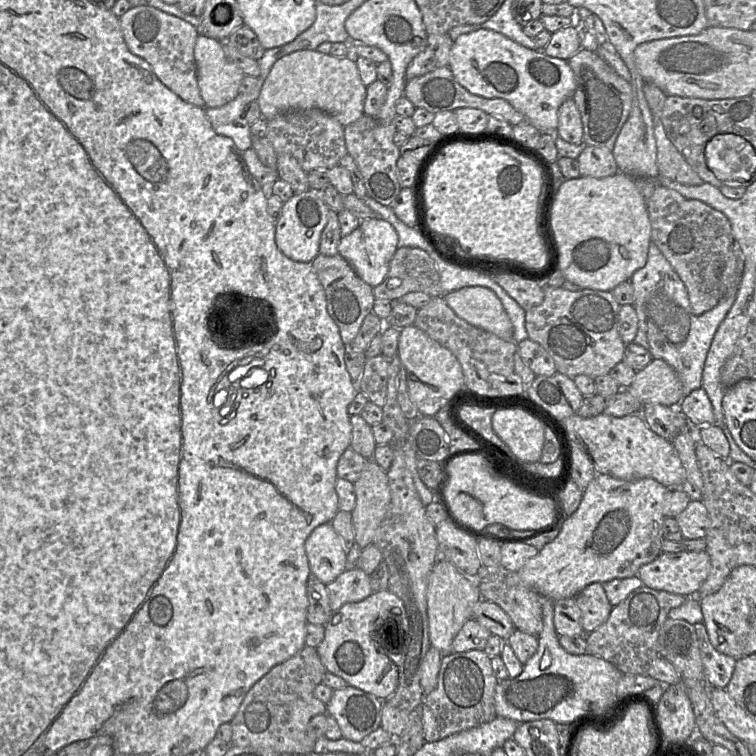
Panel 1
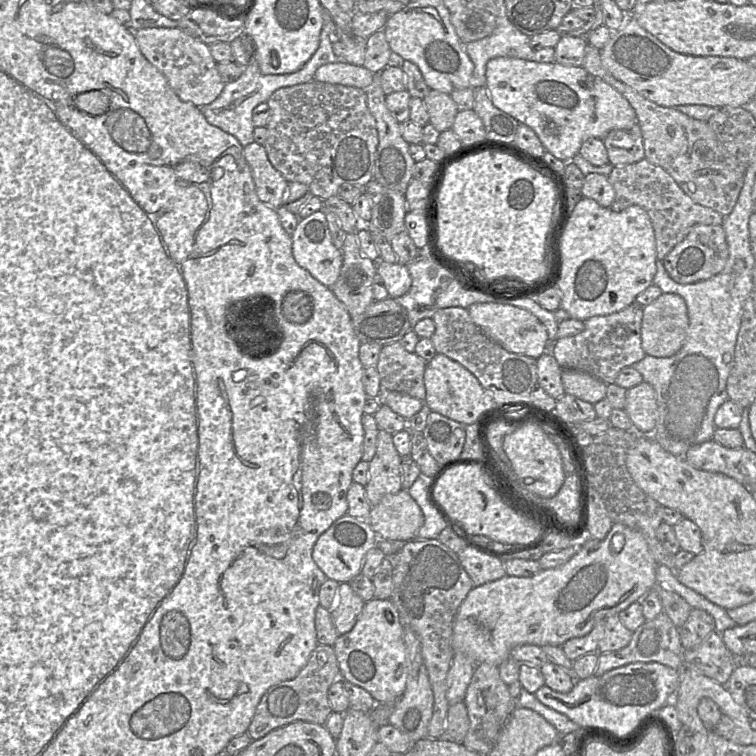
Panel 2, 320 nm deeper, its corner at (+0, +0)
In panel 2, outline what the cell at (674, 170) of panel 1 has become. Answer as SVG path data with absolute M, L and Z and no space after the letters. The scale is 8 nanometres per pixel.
M587 45L582 67L617 90L635 110L644 145L644 159L663 168L695 203L726 217L736 204L747 169L717 139L706 121L693 119L674 107L659 106L616 79L602 64L600 50Z

